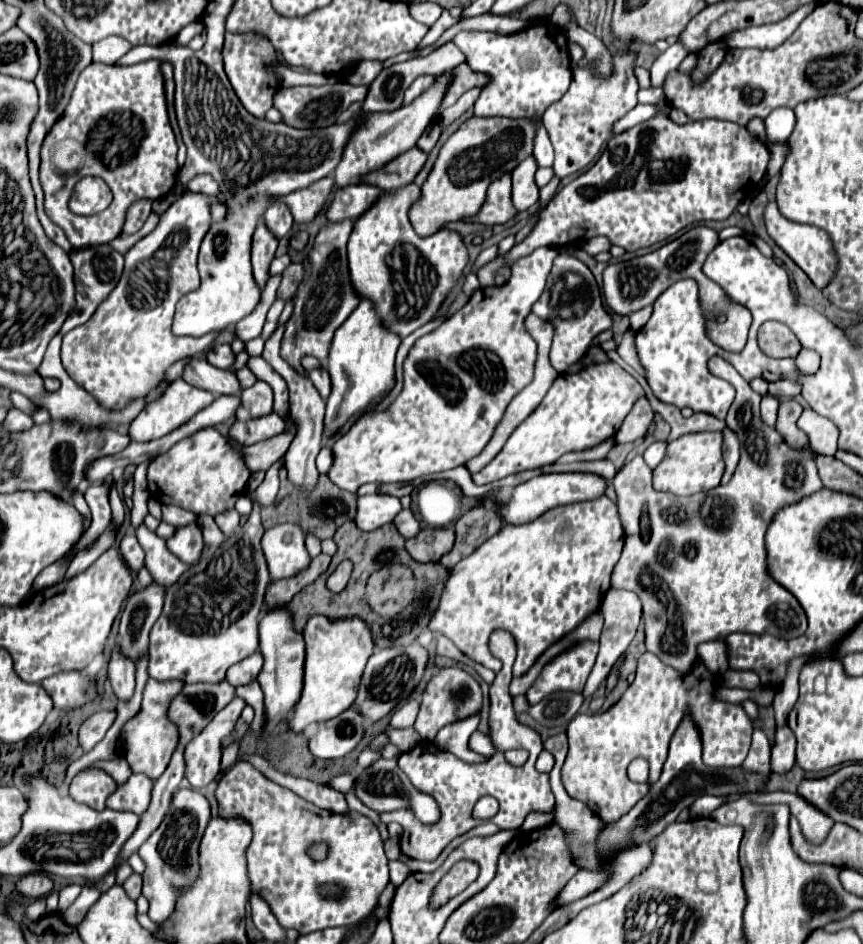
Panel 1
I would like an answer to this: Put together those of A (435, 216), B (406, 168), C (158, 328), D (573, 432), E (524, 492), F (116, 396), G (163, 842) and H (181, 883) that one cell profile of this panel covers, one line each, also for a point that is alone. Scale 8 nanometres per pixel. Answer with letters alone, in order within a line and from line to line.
A
B
C F
D
E
G H

